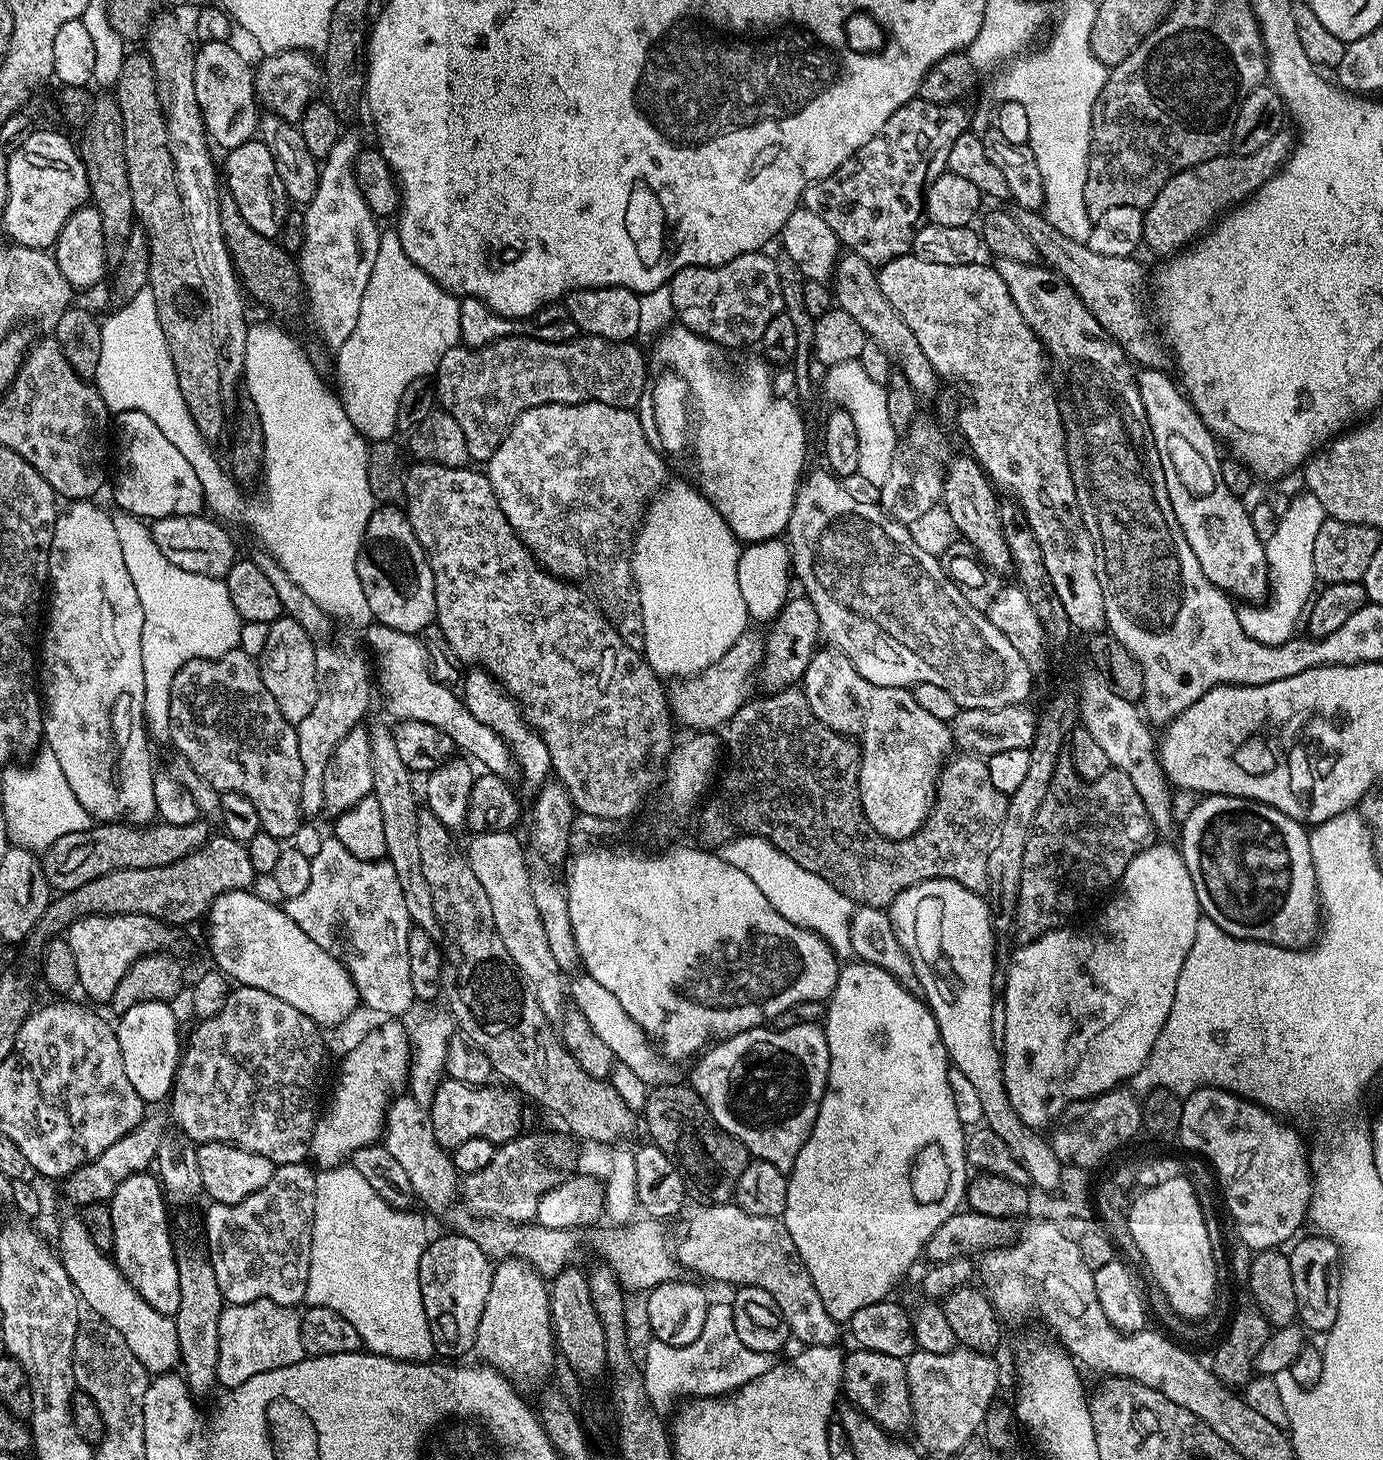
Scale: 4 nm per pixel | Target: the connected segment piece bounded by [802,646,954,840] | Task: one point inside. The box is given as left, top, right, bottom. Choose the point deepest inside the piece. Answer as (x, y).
(903, 747)

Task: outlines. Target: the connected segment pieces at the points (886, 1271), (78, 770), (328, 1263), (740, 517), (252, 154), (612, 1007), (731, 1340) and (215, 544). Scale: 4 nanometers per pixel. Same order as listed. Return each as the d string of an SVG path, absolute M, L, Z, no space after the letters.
M863 962L848 963L841 967L836 984L831 988L826 1001L826 1019L822 1027L830 1046L828 1085L820 1103L818 1118L802 1150L798 1150L798 1158L794 1158L792 1171L787 1173L788 1189L782 1217L786 1230L790 1230L790 1238L794 1238L794 1246L798 1246L798 1254L802 1254L802 1262L806 1262L806 1270L810 1270L814 1290L818 1290L818 1298L822 1298L826 1314L830 1314L830 1318L837 1322L847 1322L851 1316L858 1314L858 1310L862 1310L862 1306L870 1306L893 1295L892 1291L899 1286L900 1279L915 1266L919 1256L925 1255L934 1230L938 1230L946 1218L961 1211L970 1179L970 1165L964 1156L966 1132L958 1118L958 1110L954 1107L954 1094L950 1090L948 1077L950 1061L946 1046L939 1036L935 1014L923 999L918 998L915 991L907 992L900 985L903 983L897 977L886 974L886 970Z
M77 500L67 505L68 509L61 511L56 517L56 525L54 526L54 538L50 546L50 554L48 555L48 578L50 581L50 604L52 600L52 609L49 610L48 616L46 612L46 627L42 632L42 643L38 648L38 680L42 685L42 711L44 714L44 734L42 737L46 748L54 752L58 762L61 764L62 772L65 774L70 790L74 792L77 802L88 812L89 817L96 822L120 822L133 826L147 826L157 819L156 803L154 802L154 767L152 768L152 752L148 749L148 732L144 729L144 708L146 709L146 701L144 699L144 691L146 690L146 678L142 670L142 602L138 598L138 590L134 590L134 582L130 578L130 573L126 571L126 562L122 558L122 542L118 542L118 530L114 530L114 522L109 513L104 513L102 509L96 505L96 502L86 500Z
M351 1166L321 1168L316 1172L316 1185L314 1186L310 1274L306 1282L304 1300L311 1307L334 1310L334 1314L342 1314L342 1318L346 1318L346 1322L350 1322L350 1326L354 1326L354 1330L358 1330L363 1347L374 1353L375 1356L389 1356L395 1360L415 1360L417 1362L431 1361L436 1351L436 1343L430 1334L430 1322L426 1318L426 1310L422 1306L422 1290L420 1289L420 1263L422 1262L422 1254L429 1242L428 1228L424 1225L423 1218L416 1213L416 1210L405 1210L390 1206L382 1198L382 1194L378 1194L378 1190L374 1190L374 1186L370 1186L370 1182L366 1182L366 1178L362 1178L362 1174L358 1174L356 1168Z
M669 326L659 333L656 342L657 344L652 348L652 356L650 352L650 372L653 377L656 375L656 381L653 379L650 384L650 394L652 390L652 420L656 423L657 437L655 436L655 439L658 444L658 439L660 439L661 445L659 444L659 447L669 457L672 455L688 471L686 473L687 479L695 484L703 492L704 497L722 514L722 518L728 523L737 540L749 545L783 537L790 522L790 514L794 510L796 489L800 487L801 479L806 472L804 459L808 456L808 432L804 429L803 414L796 409L797 401L795 399L792 399L793 401L787 400L784 396L776 396L775 390L772 389L773 369L763 359L748 360L741 368L735 368L728 361L729 353L725 349L710 340L703 340L701 336L694 334L689 328Z
M258 138L245 142L242 146L231 149L222 164L222 180L226 186L227 195L238 202L238 210L242 210L242 218L250 222L250 226L258 234L269 238L279 237L280 215L284 212L286 197L284 187L278 178L278 170L274 170L274 158L270 158L270 150Z
M579 974L568 984L568 994L575 1002L575 1009L583 1014L594 1030L594 1034L601 1038L602 1042L609 1047L613 1059L620 1064L629 1066L642 1081L647 1085L663 1083L669 1079L668 1072L664 1069L664 1063L657 1054L653 1043L648 1039L645 1032L634 1022L626 1010L623 1009L619 996L614 995L611 988L602 986L592 976Z
M728 1302L709 1303L702 1334L698 1334L690 1346L671 1348L655 1338L649 1341L644 1360L642 1356L644 1385L649 1402L660 1414L671 1413L681 1398L719 1398L737 1392L754 1378L766 1374L774 1363L769 1353L750 1350L750 1346L738 1338L738 1330L734 1330L732 1305Z
M207 515L167 516L151 521L150 527L158 550L162 550L162 554L166 554L166 558L170 558L170 562L182 570L224 580L238 559L236 544L223 529L225 527Z

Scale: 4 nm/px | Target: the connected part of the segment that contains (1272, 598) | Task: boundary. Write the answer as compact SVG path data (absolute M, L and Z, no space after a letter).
M1300 491L1277 519L1274 534L1265 541L1265 568L1268 569L1269 595L1263 604L1242 604L1237 607L1238 624L1252 641L1263 645L1281 645L1293 639L1298 620L1313 599L1317 579L1314 574L1314 543L1328 515L1312 492Z

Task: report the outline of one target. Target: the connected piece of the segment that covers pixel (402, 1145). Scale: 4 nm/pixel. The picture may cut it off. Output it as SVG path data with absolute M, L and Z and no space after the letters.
M404 1094L391 1101L387 1110L387 1121L383 1129L382 1143L384 1147L390 1150L390 1154L394 1154L394 1159L402 1166L402 1170L406 1170L406 1176L410 1178L410 1184L412 1189L416 1191L416 1200L419 1203L424 1203L436 1216L448 1216L455 1210L456 1196L458 1200L458 1173L456 1167L452 1165L451 1155L441 1148L440 1143L434 1138L429 1113L411 1095Z

